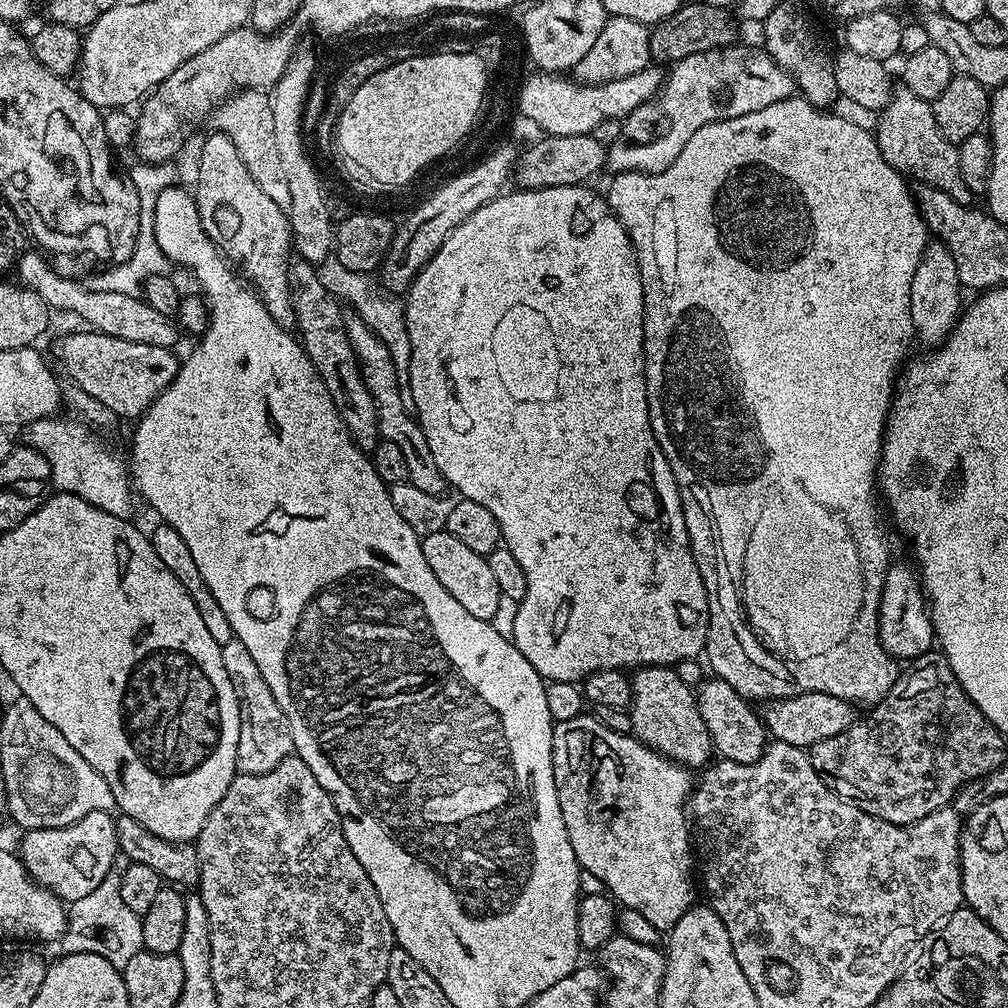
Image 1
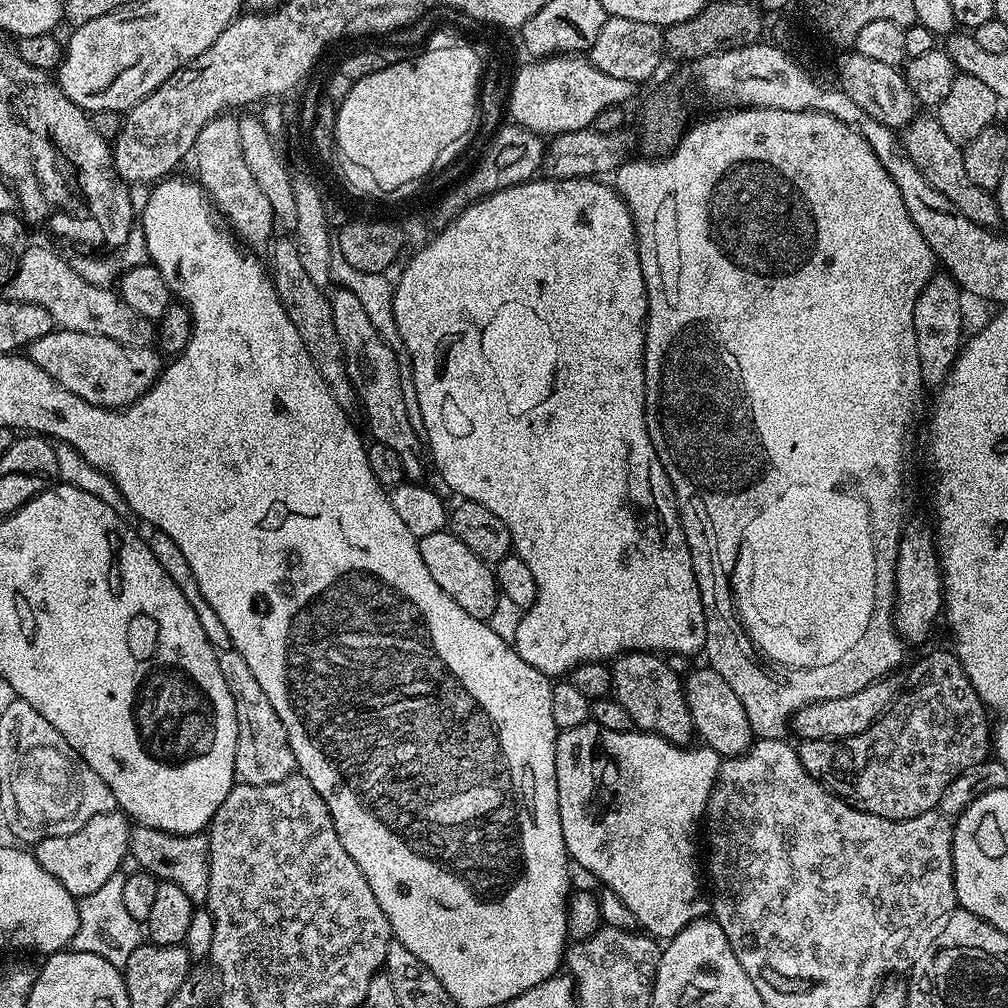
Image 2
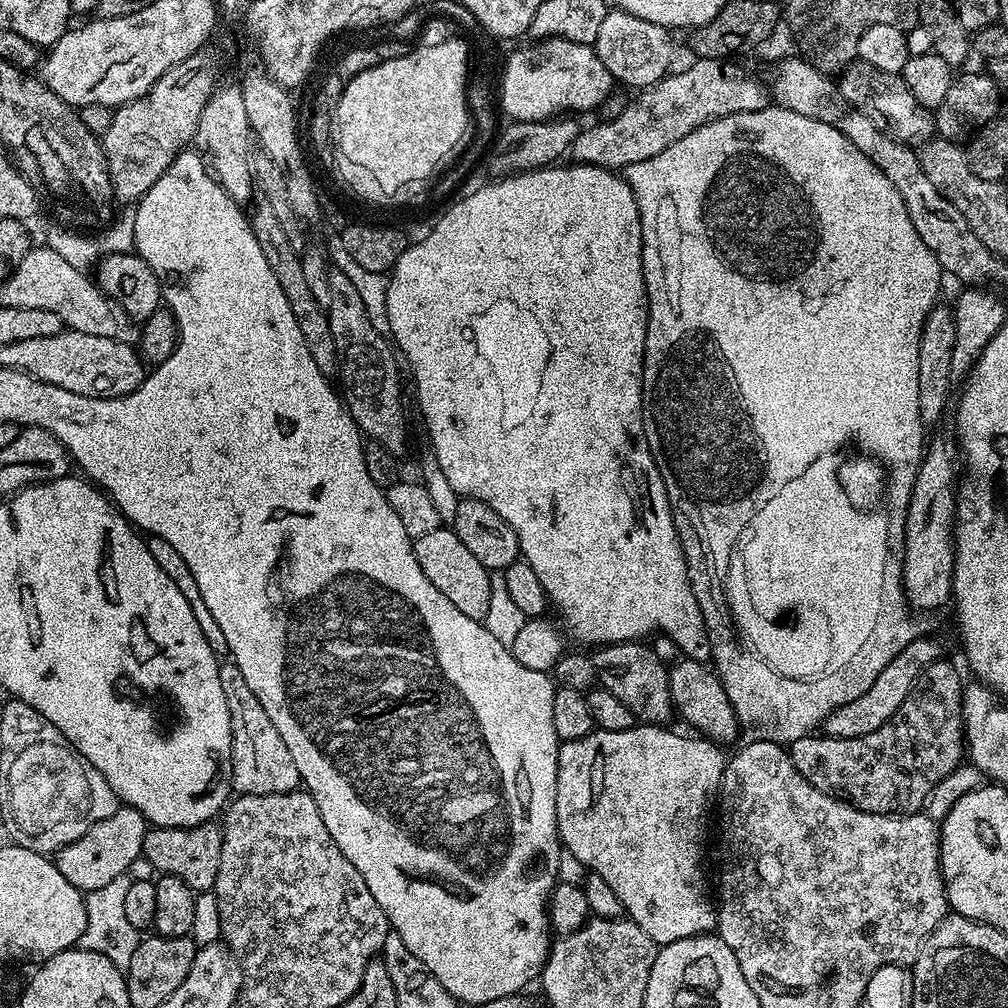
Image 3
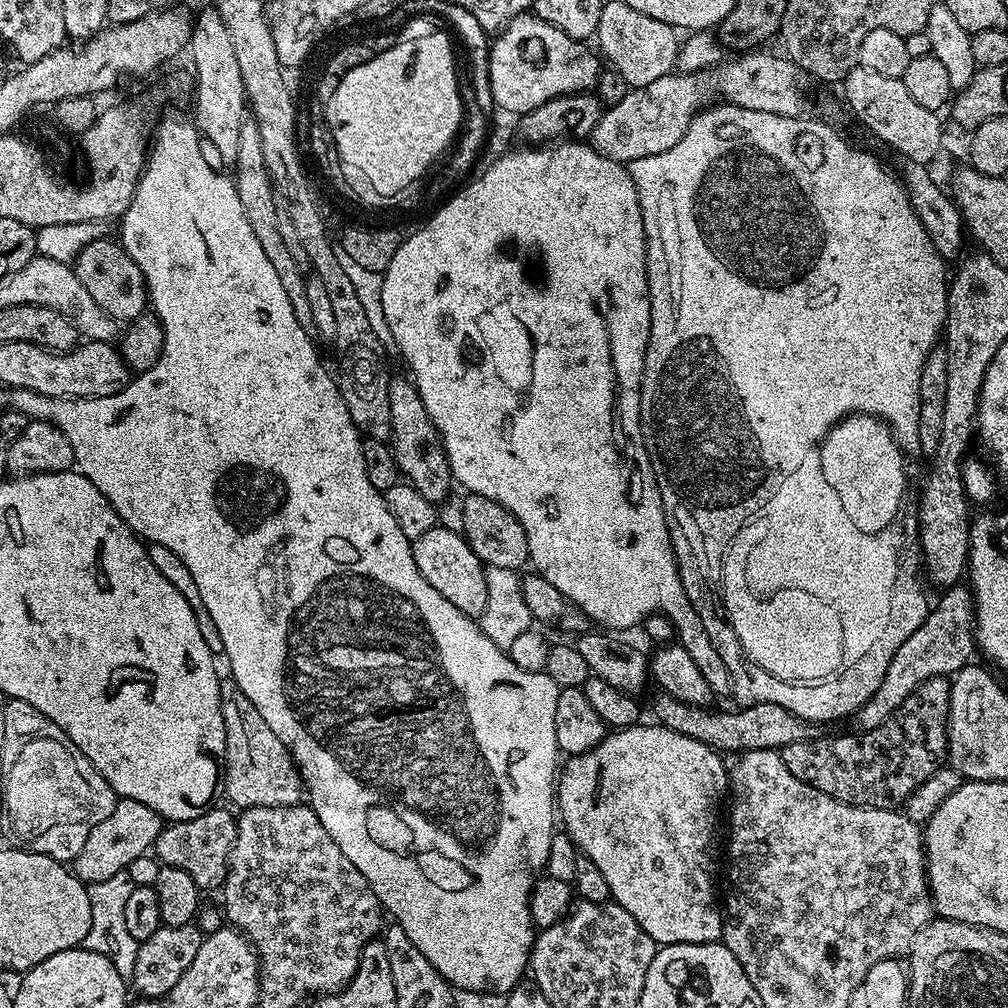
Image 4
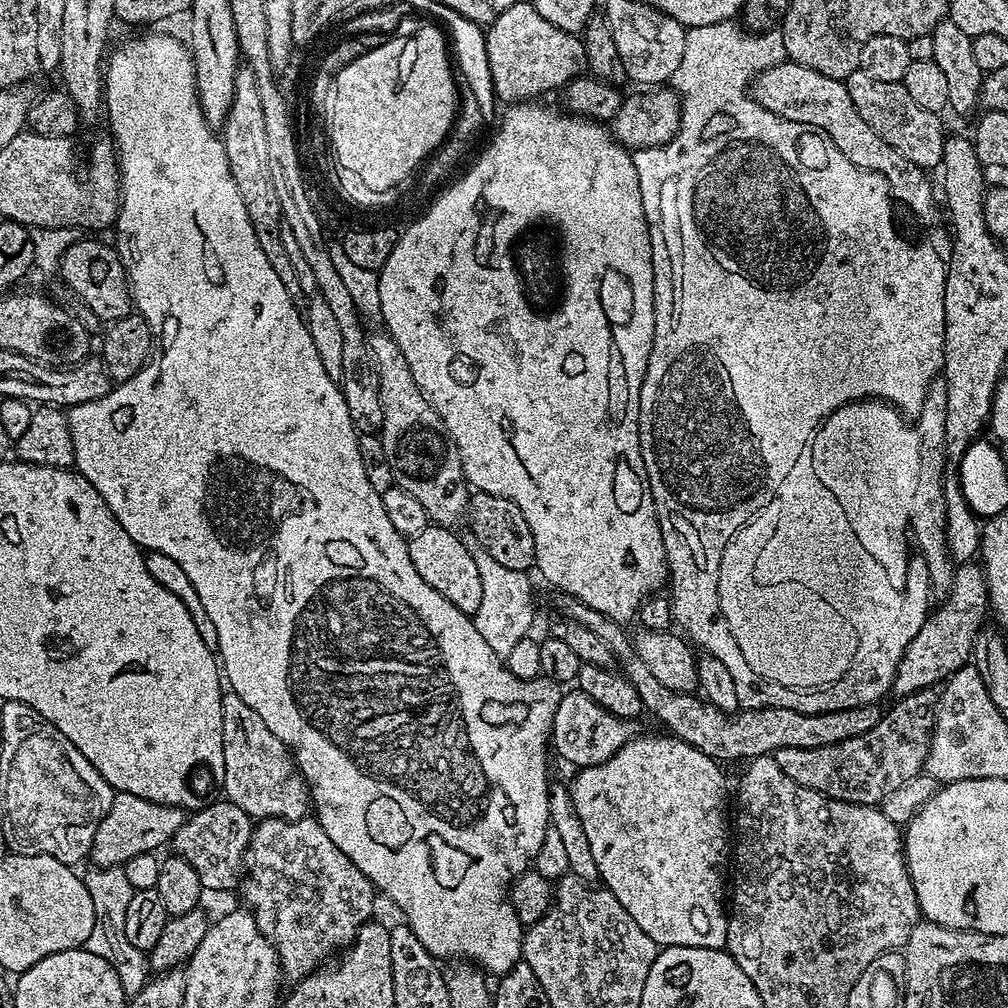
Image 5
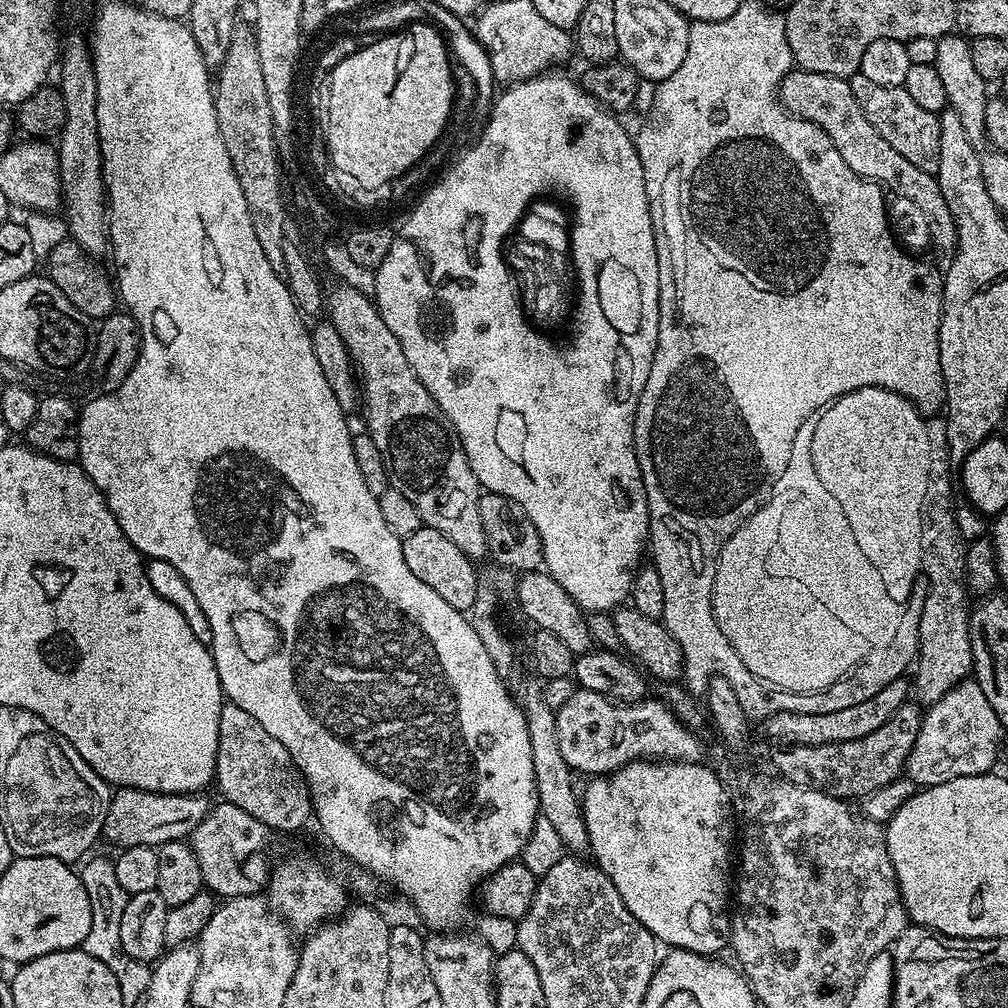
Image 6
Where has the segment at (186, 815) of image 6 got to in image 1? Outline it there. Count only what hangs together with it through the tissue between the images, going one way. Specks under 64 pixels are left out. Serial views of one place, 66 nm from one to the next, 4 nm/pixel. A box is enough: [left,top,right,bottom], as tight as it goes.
[18,812,117,902]

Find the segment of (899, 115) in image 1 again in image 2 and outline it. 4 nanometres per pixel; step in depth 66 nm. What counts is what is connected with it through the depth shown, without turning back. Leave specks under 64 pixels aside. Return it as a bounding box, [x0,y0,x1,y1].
[902,114,1001,230]

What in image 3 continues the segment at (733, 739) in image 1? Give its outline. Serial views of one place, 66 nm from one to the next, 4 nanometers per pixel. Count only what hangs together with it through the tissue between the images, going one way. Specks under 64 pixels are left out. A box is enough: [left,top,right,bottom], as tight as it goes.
[668,658,742,746]

